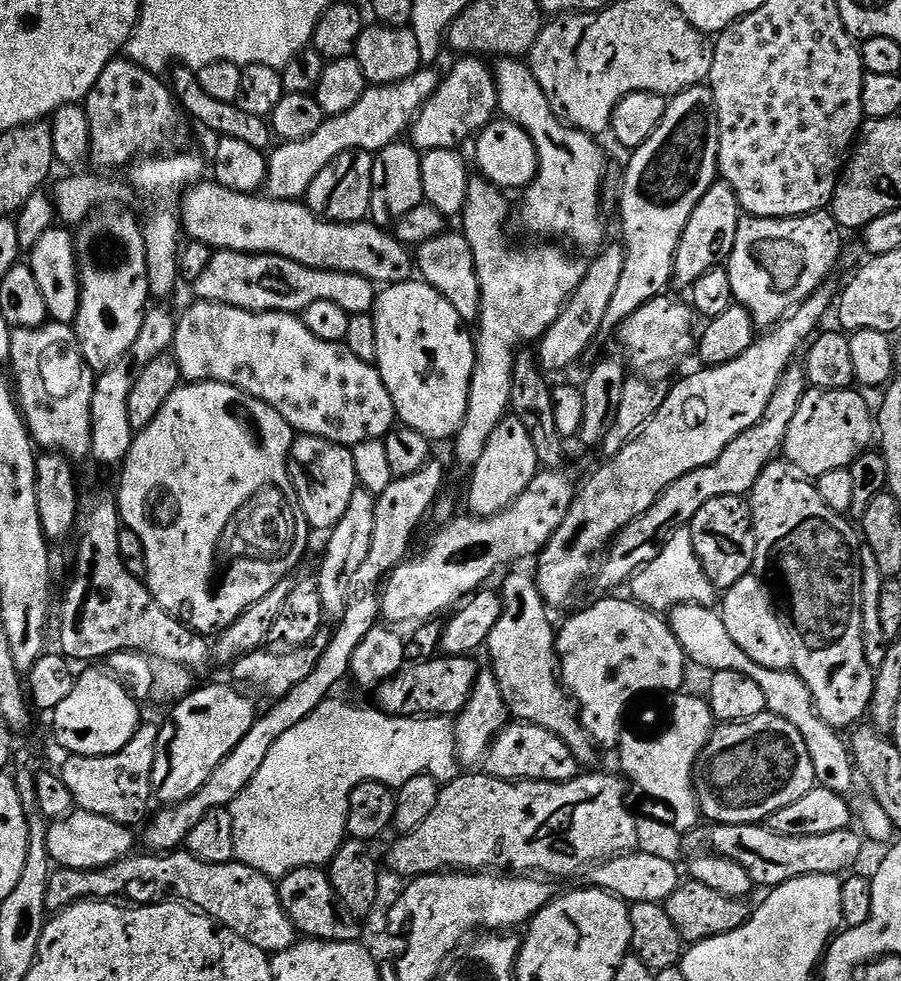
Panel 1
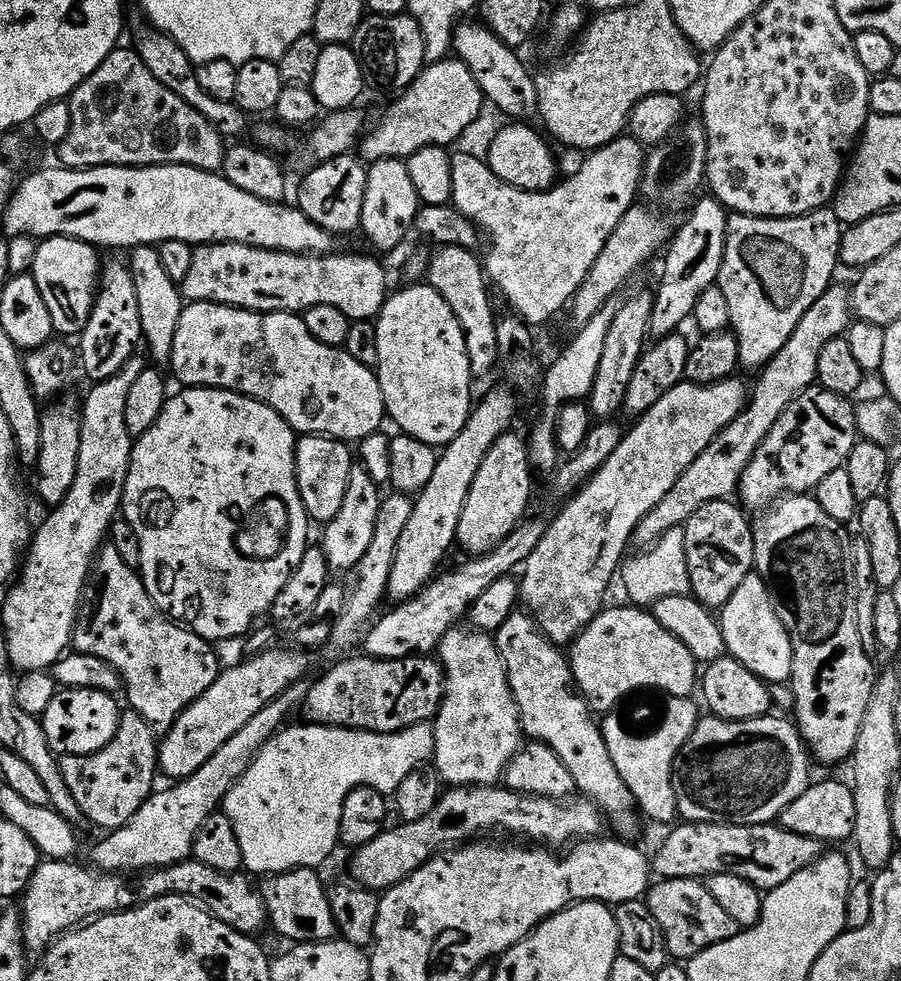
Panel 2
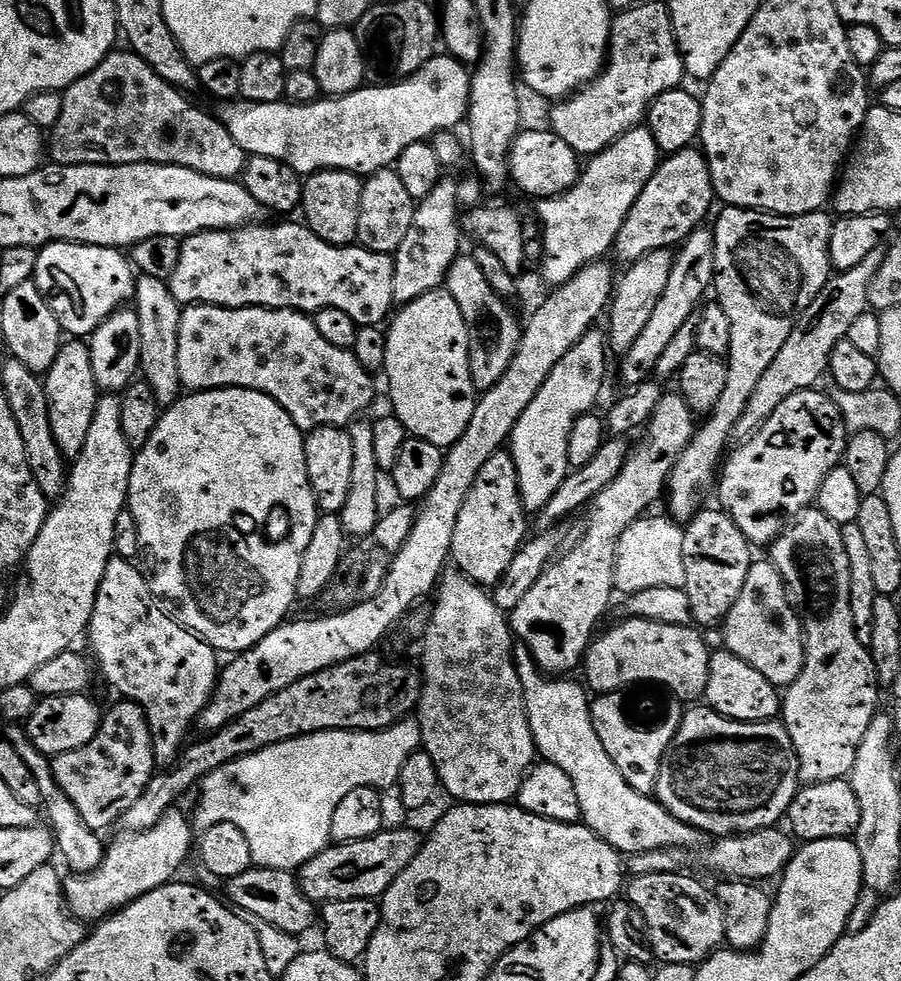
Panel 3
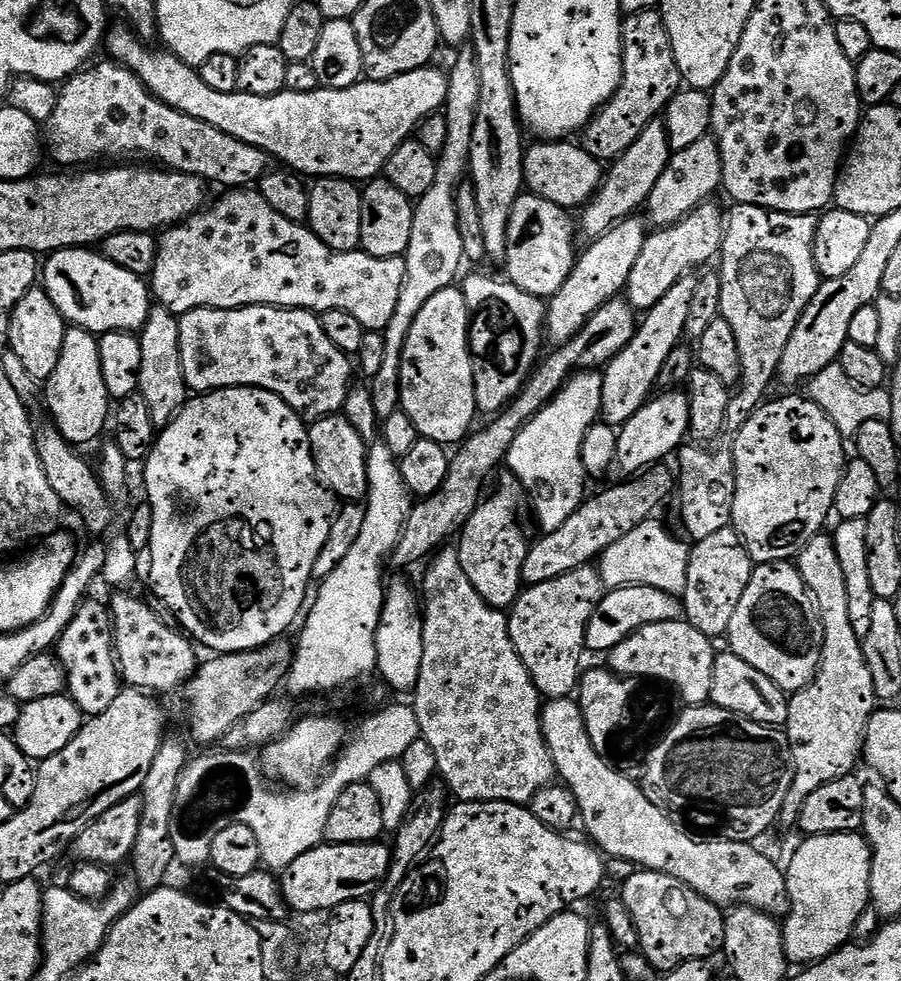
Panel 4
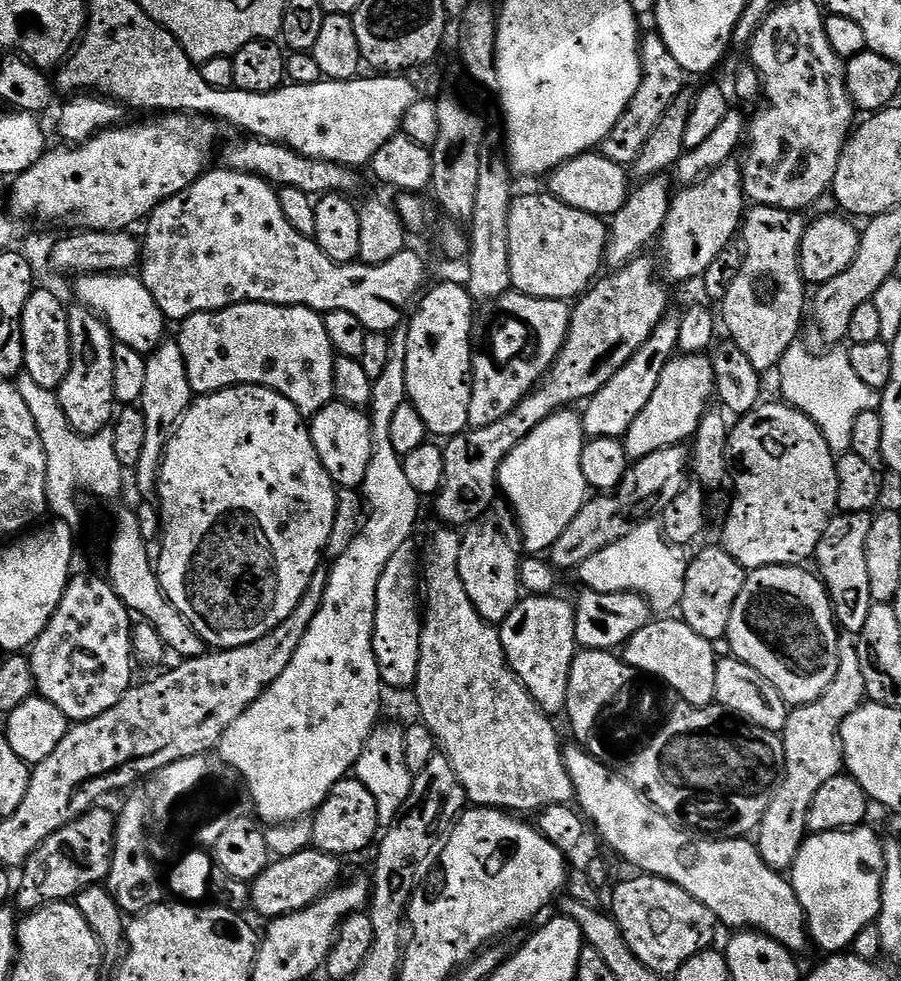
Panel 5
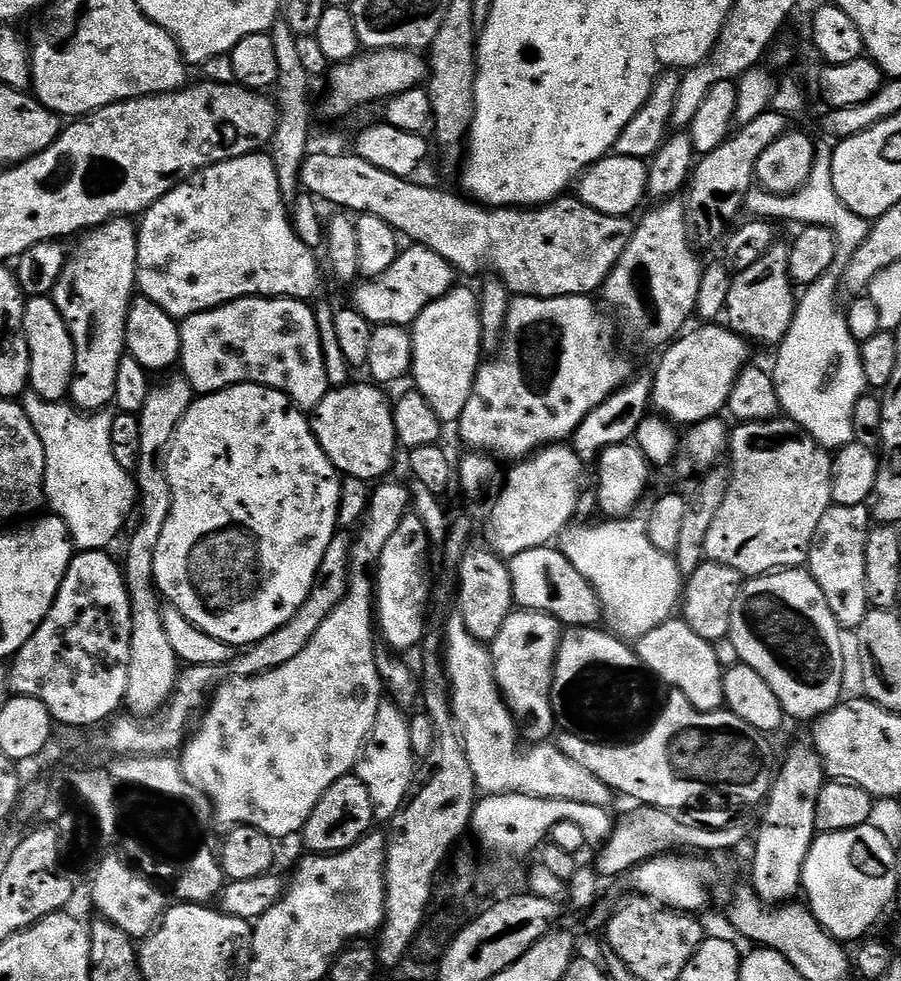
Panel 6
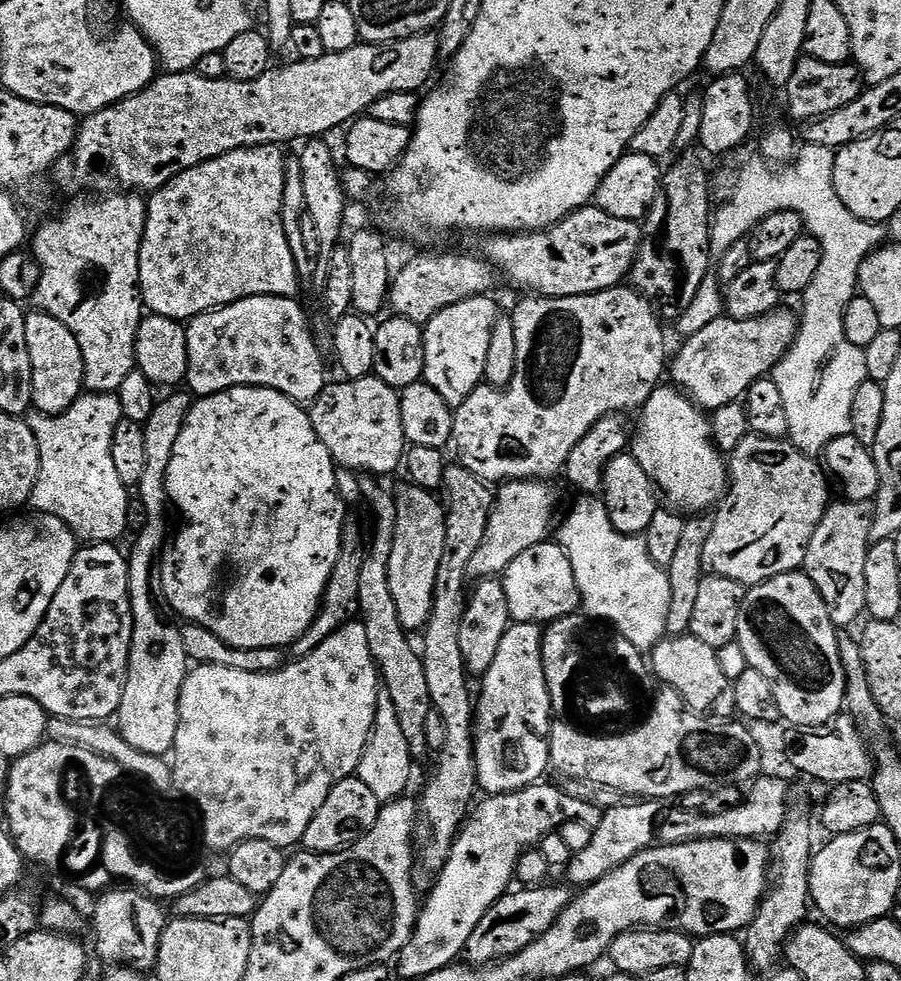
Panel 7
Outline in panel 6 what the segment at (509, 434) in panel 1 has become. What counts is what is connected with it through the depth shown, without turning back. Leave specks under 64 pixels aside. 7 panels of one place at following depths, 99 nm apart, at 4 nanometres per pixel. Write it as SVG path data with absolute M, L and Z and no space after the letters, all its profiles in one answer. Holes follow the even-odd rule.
M472 546L464 553L464 558L458 565L458 571L460 571L460 608L458 608L458 615L464 620L466 630L470 630L470 634L474 634L474 638L478 638L483 644L491 645L492 640L498 638L498 630L502 630L506 618L514 611L516 604L514 586L510 582L510 570L507 563L487 546L481 546L481 548Z

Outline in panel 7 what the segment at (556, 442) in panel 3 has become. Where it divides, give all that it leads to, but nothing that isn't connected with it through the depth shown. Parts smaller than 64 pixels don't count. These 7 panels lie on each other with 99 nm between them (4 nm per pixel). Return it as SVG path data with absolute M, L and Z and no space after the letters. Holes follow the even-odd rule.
M509 480L499 485L482 542L478 550L474 550L474 558L470 558L468 574L473 581L499 577L510 566L510 562L518 558L518 554L549 539L553 527L552 515L556 512L556 492L552 486L539 480Z

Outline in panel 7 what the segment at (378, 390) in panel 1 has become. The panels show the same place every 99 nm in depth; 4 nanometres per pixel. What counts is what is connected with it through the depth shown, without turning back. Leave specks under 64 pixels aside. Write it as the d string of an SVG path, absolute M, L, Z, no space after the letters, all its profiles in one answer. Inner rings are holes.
M251 296L217 308L215 312L204 312L186 324L186 346L188 347L187 391L193 397L213 396L228 392L231 388L273 388L295 404L310 406L322 394L326 383L324 360L321 348L316 344L310 316L304 313L299 299L290 296Z

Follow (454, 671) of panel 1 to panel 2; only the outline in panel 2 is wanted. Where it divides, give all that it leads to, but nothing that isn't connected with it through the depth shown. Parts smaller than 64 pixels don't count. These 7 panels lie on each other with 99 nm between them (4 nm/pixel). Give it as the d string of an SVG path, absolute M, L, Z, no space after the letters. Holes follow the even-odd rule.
M359 654L336 664L321 680L311 681L308 697L302 705L303 719L314 724L331 724L333 728L357 728L363 732L394 734L410 726L435 721L436 712L444 700L446 677L439 659L428 654L407 656L404 660L381 660Z

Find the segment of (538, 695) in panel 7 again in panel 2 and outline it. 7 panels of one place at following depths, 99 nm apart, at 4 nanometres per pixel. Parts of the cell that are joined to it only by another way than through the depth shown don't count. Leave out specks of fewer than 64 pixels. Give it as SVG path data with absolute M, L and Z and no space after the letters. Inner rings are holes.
M729 378L717 384L681 382L674 386L670 394L654 402L654 406L650 406L650 410L633 423L636 424L633 428L625 431L618 450L606 458L604 465L567 501L569 504L550 520L546 534L542 534L542 542L538 542L534 554L530 554L522 569L520 595L523 607L536 619L536 624L553 644L571 645L584 627L600 615L606 604L604 595L612 579L615 576L617 579L621 571L638 522L642 522L642 518L646 518L646 514L650 514L650 510L654 510L666 494L670 494L674 482L682 478L698 454L702 454L702 450L706 450L706 446L710 446L710 442L744 411L750 392L747 387L744 389L742 381L736 379Z

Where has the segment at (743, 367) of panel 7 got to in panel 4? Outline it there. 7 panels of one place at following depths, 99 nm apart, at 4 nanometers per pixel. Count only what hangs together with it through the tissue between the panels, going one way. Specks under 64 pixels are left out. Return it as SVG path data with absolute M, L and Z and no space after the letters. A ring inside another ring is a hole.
M683 391L661 392L653 395L619 429L616 438L615 467L621 468L625 477L631 478L653 466L659 465L663 456L677 451L685 443L690 426L690 402Z

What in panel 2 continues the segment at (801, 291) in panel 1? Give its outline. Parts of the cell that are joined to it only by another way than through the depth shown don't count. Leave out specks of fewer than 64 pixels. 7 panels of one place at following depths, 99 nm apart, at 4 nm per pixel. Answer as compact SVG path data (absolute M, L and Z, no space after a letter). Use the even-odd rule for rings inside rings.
M831 207L819 208L807 216L792 216L789 220L768 220L764 216L728 217L726 250L722 258L722 270L718 286L726 294L730 305L730 331L738 342L740 368L763 369L774 354L790 342L790 334L802 322L806 310L822 298L822 294L833 283L832 275L840 264L839 246L842 233L840 219Z

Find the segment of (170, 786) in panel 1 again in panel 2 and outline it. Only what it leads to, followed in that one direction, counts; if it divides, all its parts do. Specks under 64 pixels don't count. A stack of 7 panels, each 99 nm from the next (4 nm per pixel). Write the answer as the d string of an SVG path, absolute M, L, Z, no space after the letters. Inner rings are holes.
M273 646L267 652L249 655L249 660L233 668L225 667L214 686L210 686L202 698L186 706L170 731L163 733L160 768L169 776L169 781L179 782L193 776L199 768L206 766L206 762L210 762L210 758L214 758L219 748L226 746L226 742L238 734L238 730L242 730L242 726L246 726L246 722L250 722L250 718L254 718L254 714L258 714L258 710L262 710L262 706L274 702L274 698L281 696L291 684L299 684L305 679L304 675L312 664L308 657L311 655L292 646L280 647Z

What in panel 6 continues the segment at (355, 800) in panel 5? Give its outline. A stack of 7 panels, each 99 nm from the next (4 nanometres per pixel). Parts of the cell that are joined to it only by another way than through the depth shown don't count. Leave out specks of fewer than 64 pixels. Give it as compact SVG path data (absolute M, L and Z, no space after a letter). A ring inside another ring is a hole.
M349 774L338 778L338 782L334 782L322 798L318 798L318 806L314 806L310 818L306 818L302 837L309 853L330 856L333 852L345 852L364 839L373 831L375 820L375 805L372 804L370 790L356 774Z

